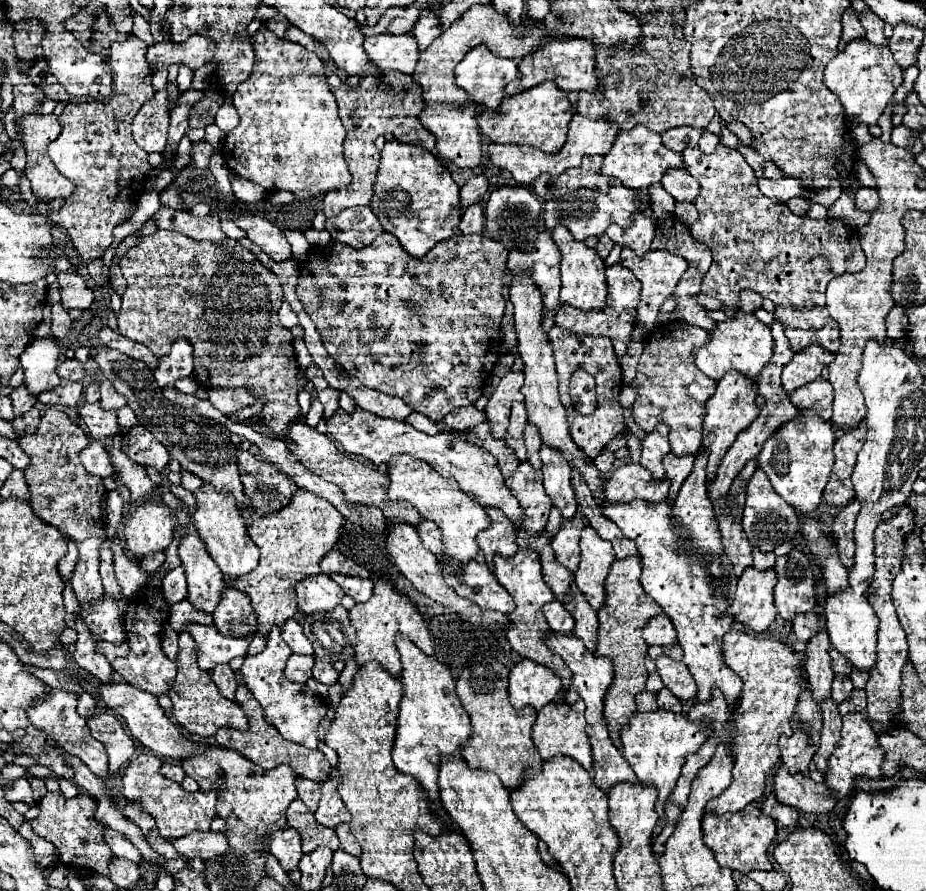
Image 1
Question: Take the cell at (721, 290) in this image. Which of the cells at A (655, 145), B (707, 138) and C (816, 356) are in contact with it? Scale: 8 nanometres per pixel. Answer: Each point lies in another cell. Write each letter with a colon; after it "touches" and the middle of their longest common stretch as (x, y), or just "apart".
A: touches (683, 159)
B: touches (706, 152)
C: touches (815, 343)

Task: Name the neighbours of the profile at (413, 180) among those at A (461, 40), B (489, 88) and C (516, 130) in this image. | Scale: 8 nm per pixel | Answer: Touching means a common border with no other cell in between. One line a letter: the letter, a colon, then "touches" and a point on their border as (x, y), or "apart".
A: touches (440, 158)
B: apart
C: apart

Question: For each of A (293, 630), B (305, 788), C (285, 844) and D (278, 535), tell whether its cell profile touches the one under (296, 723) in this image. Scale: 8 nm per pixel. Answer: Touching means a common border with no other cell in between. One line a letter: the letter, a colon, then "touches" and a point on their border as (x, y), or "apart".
A: touches (285, 641)
B: apart
C: apart
D: touches (272, 628)

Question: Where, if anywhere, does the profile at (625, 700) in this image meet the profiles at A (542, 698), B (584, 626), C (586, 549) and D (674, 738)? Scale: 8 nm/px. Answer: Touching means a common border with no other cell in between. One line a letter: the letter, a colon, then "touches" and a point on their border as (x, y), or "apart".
A: apart
B: touches (597, 631)
C: touches (605, 585)
D: touches (622, 728)

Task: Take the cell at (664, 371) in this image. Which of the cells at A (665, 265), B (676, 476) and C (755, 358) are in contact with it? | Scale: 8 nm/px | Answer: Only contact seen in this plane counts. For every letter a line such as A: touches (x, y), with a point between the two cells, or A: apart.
A: touches (651, 331)
B: touches (681, 456)
C: touches (695, 363)

